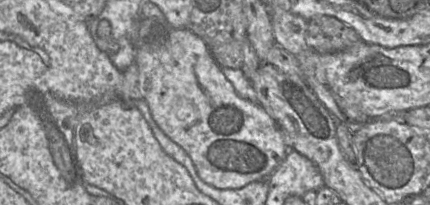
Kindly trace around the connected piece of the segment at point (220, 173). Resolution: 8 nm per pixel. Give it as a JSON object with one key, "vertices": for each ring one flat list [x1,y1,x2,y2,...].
{"vertices":[[172,29,136,46,135,64,145,75,146,101,161,131,191,158,199,178,217,189,240,189,252,182,268,180,289,152,277,123,256,102,241,98,225,77,206,43,188,29]]}

